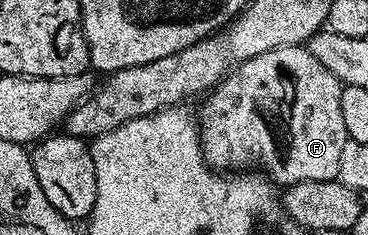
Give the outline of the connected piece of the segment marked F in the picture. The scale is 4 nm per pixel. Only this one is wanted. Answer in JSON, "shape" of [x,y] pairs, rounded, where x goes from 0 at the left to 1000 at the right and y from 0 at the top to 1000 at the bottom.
{"shape":[[[821,191],[745,204],[663,260],[546,426],[549,477],[535,477],[533,502],[543,528],[549,651],[560,664],[563,694],[677,702],[747,787],[916,762],[924,651],[946,587],[935,549],[935,498],[924,485],[924,396],[932,366]]]}

